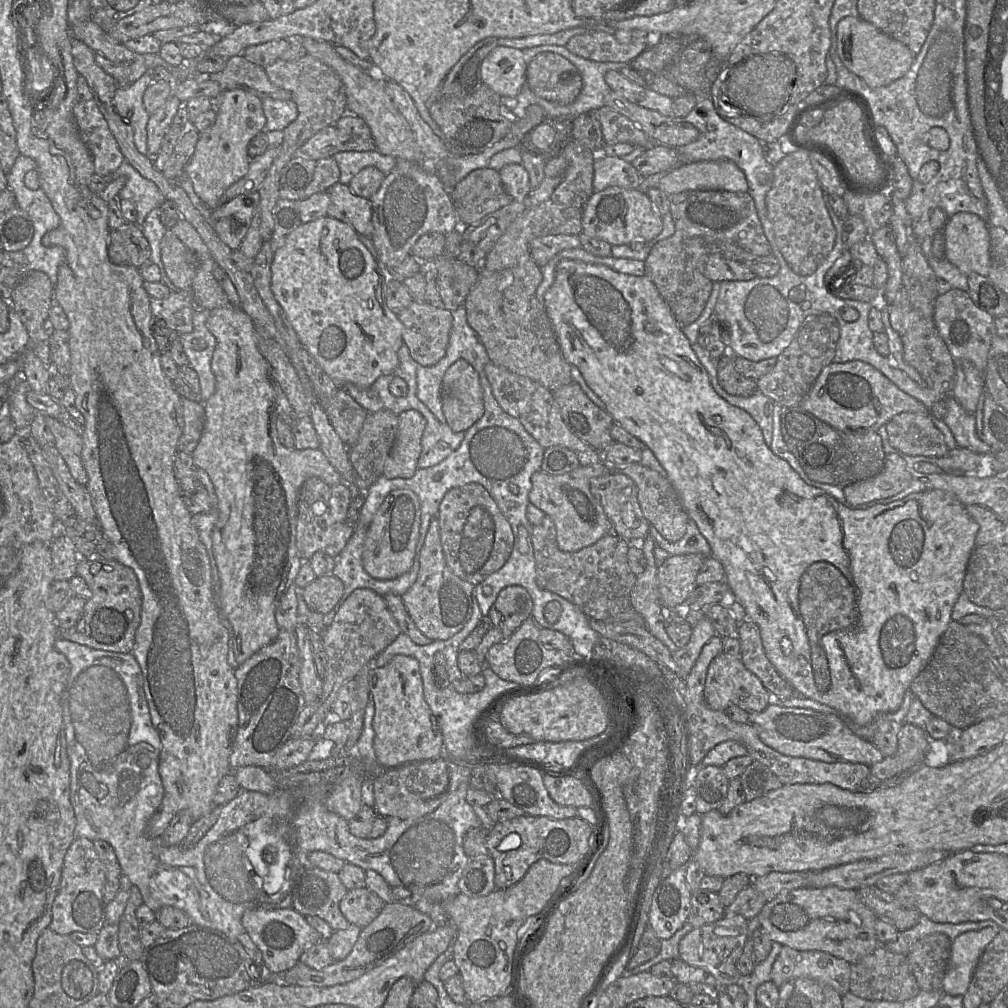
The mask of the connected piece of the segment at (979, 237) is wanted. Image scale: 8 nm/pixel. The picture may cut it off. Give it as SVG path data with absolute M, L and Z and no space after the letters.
M958 212L948 218L943 230L945 258L966 275L977 273L987 276L990 271L990 237L986 221L973 213Z

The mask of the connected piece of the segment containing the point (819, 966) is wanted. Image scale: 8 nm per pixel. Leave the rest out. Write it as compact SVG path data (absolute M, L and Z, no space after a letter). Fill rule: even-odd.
M782 946L772 967L771 981L777 987L781 987L788 981L796 978L809 978L831 986L841 996L844 996L849 991L850 973L850 963L826 952L799 951L787 946Z

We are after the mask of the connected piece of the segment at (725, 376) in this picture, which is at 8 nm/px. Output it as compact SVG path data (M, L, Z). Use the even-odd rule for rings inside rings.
M730 352L722 355L717 361L717 376L721 387L729 394L748 397L758 390L757 381L745 377L735 367Z

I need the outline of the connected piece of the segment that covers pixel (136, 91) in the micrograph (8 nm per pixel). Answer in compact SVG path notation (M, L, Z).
M147 71L135 82L119 86L113 98L117 113L126 124L132 127L134 144L143 155L148 155L146 126L150 117L143 105L143 95L151 83L150 71Z

